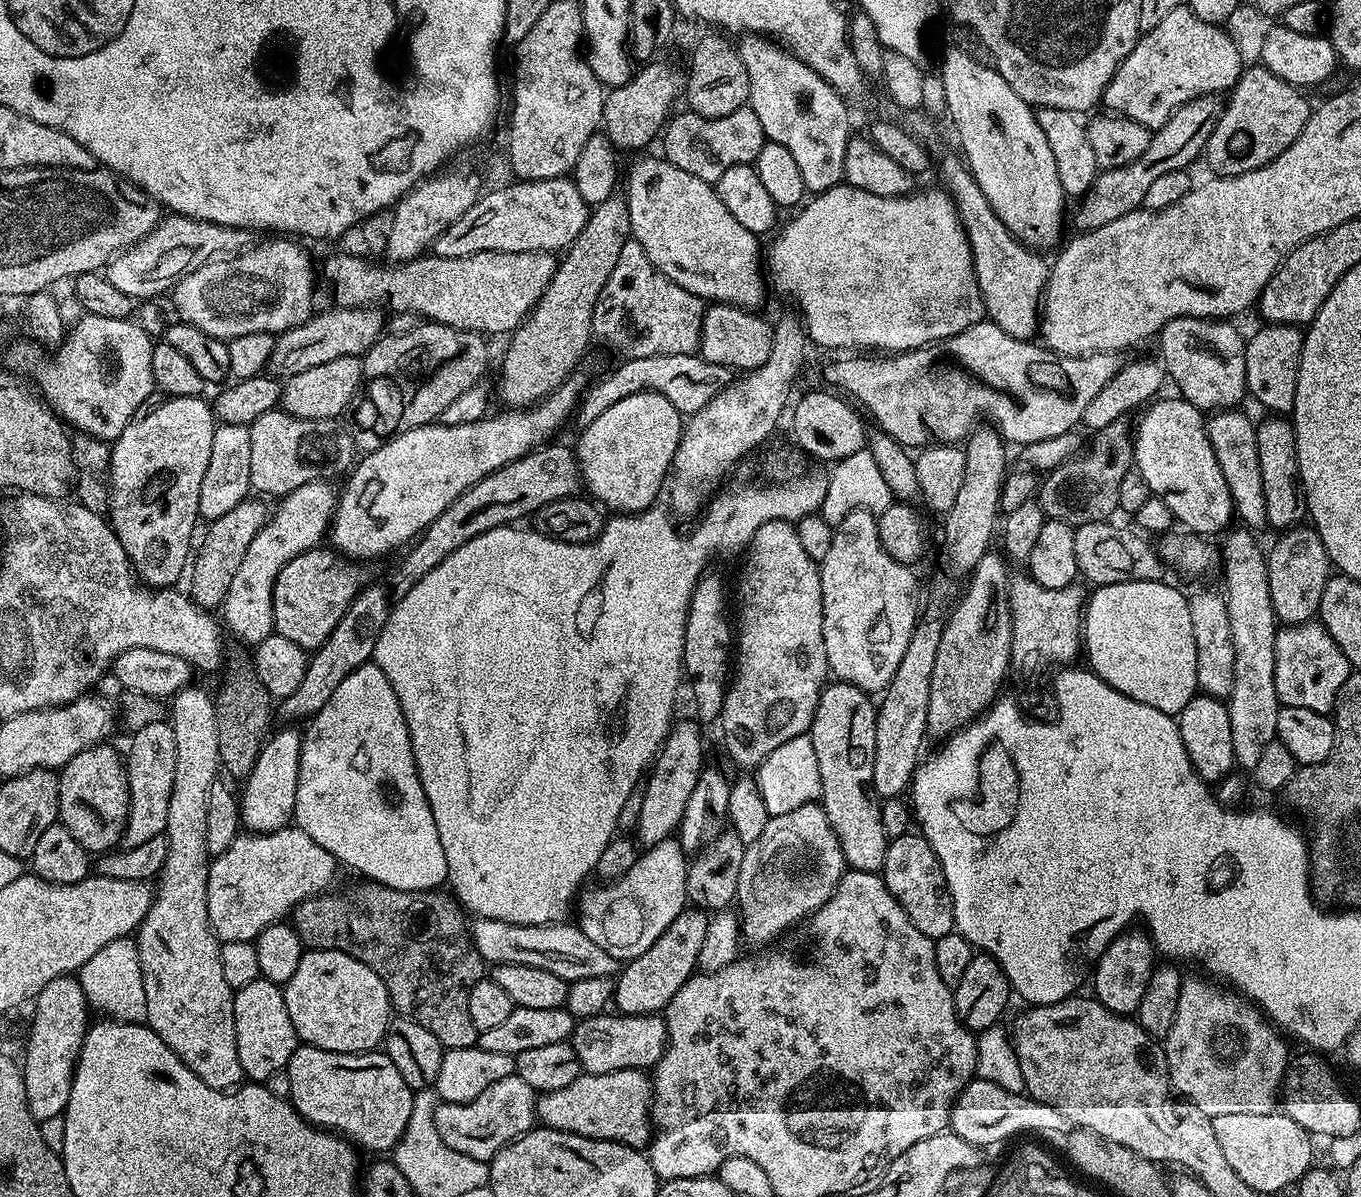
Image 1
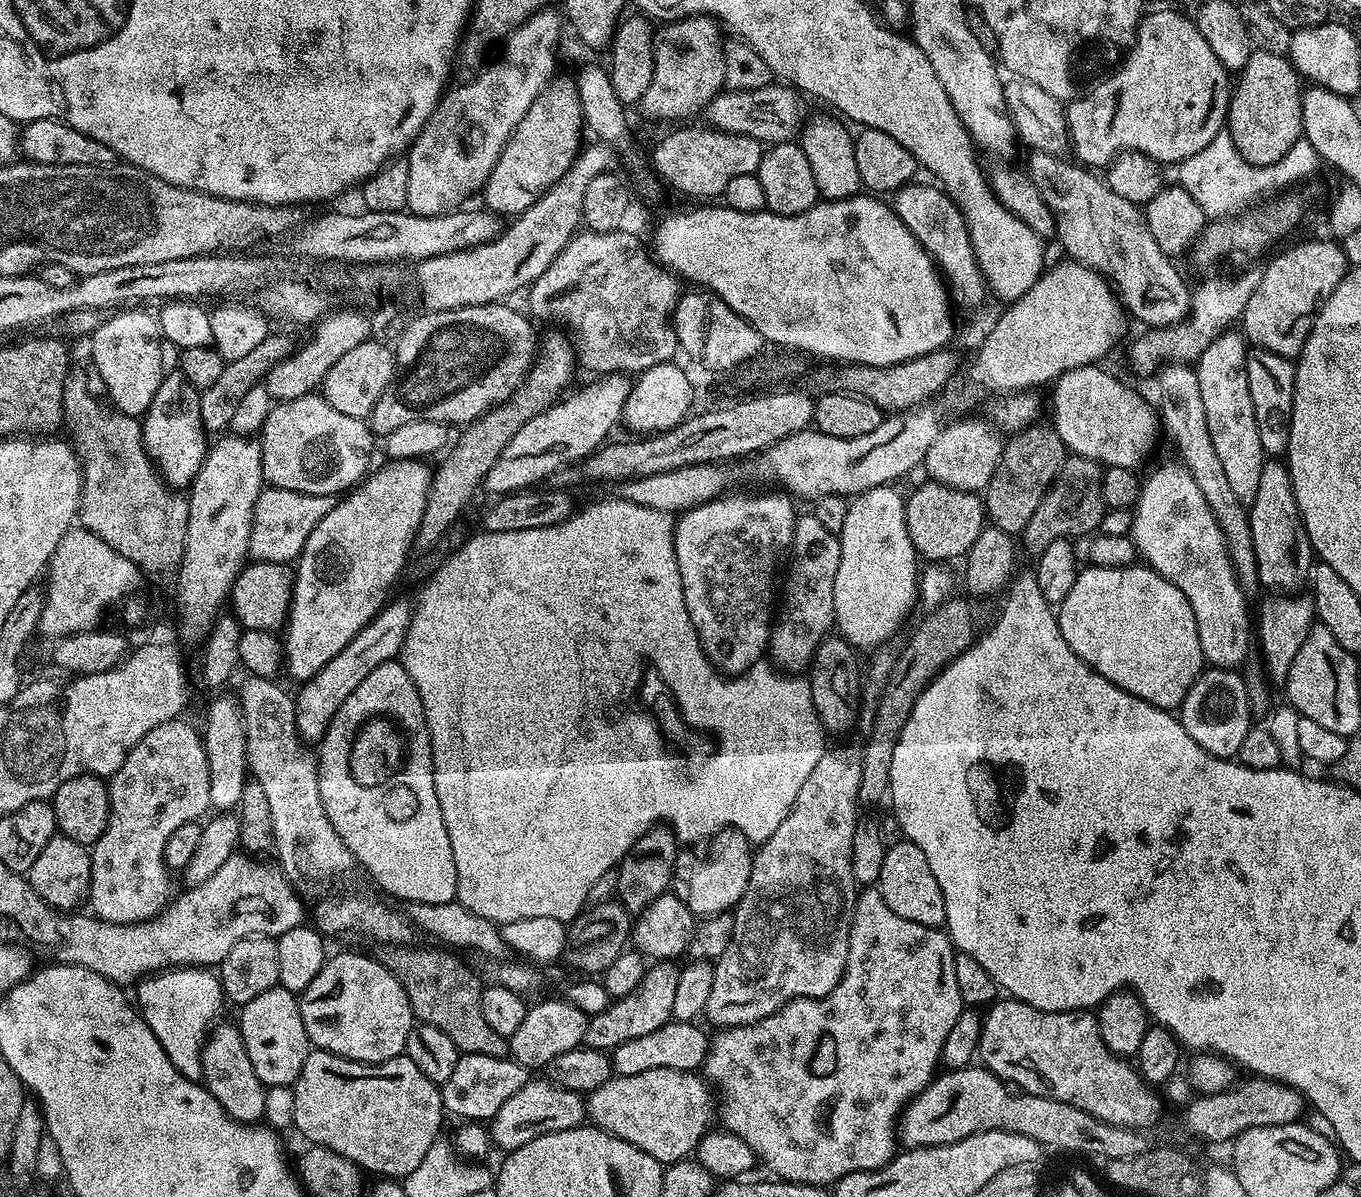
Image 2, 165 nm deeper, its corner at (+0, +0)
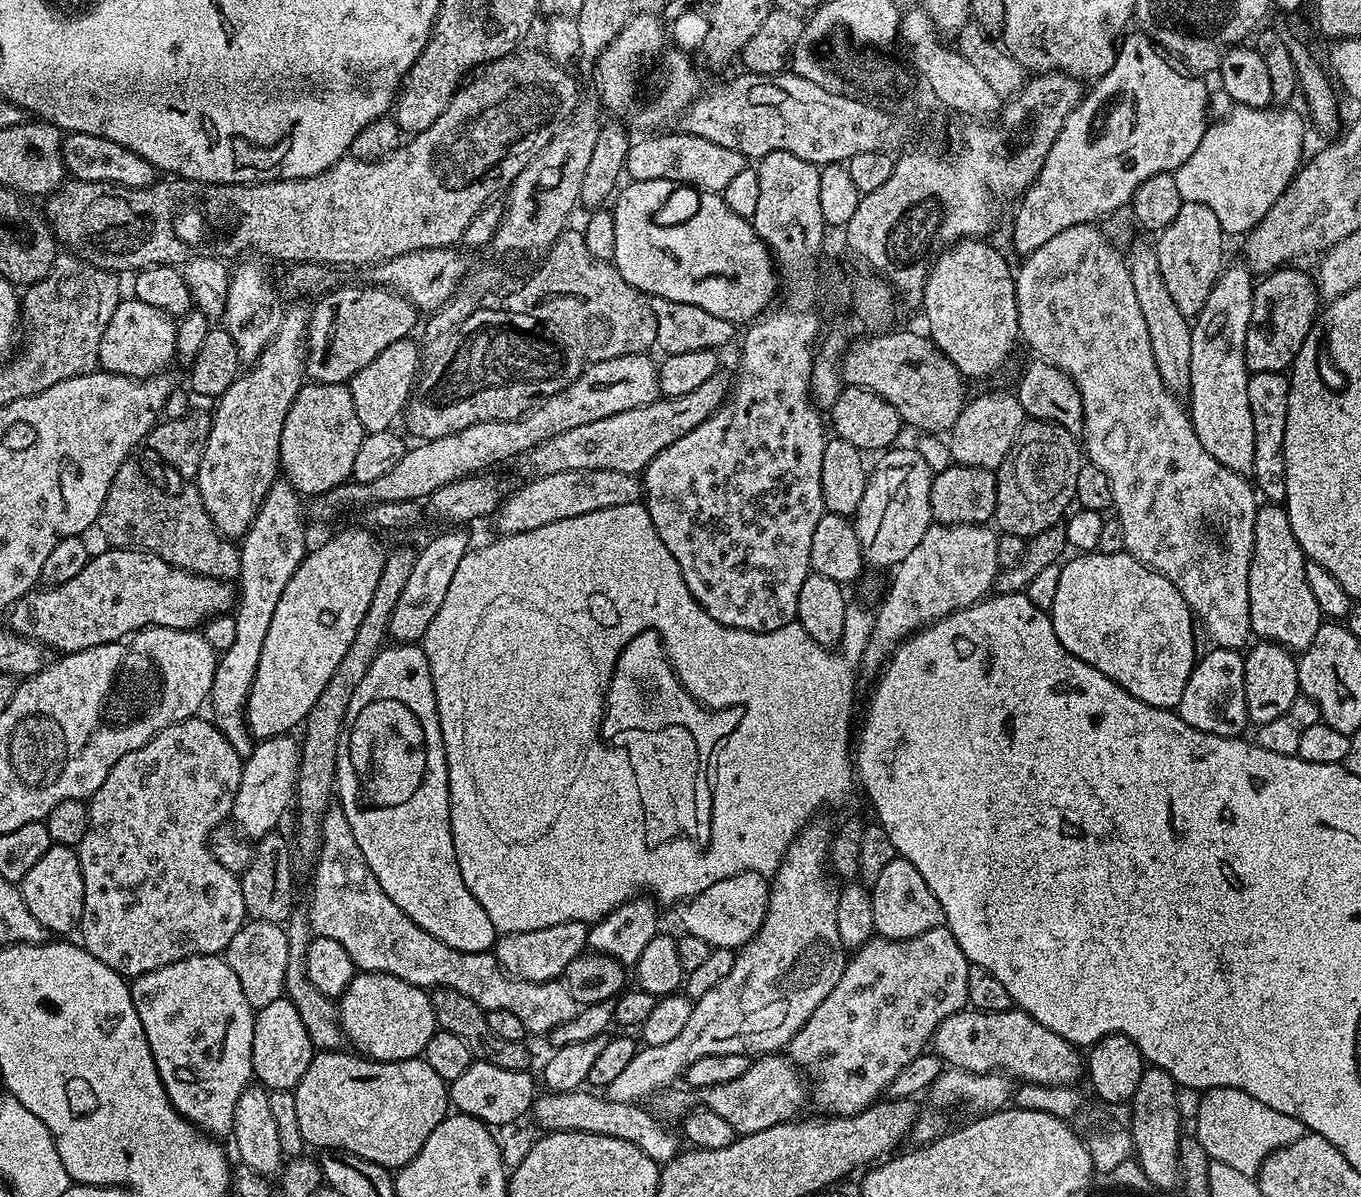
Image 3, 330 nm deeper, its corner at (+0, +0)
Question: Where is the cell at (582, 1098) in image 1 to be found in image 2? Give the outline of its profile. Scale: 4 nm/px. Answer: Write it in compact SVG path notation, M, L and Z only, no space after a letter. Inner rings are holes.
M659 1068L642 1070L642 1074L629 1076L613 1074L606 1082L602 1082L602 1086L598 1086L598 1090L587 1093L586 1116L595 1127L638 1146L638 1150L650 1154L650 1158L654 1158L661 1166L667 1166L691 1157L704 1133L709 1131L711 1124L708 1123L714 1120L714 1092L709 1081L696 1072Z

